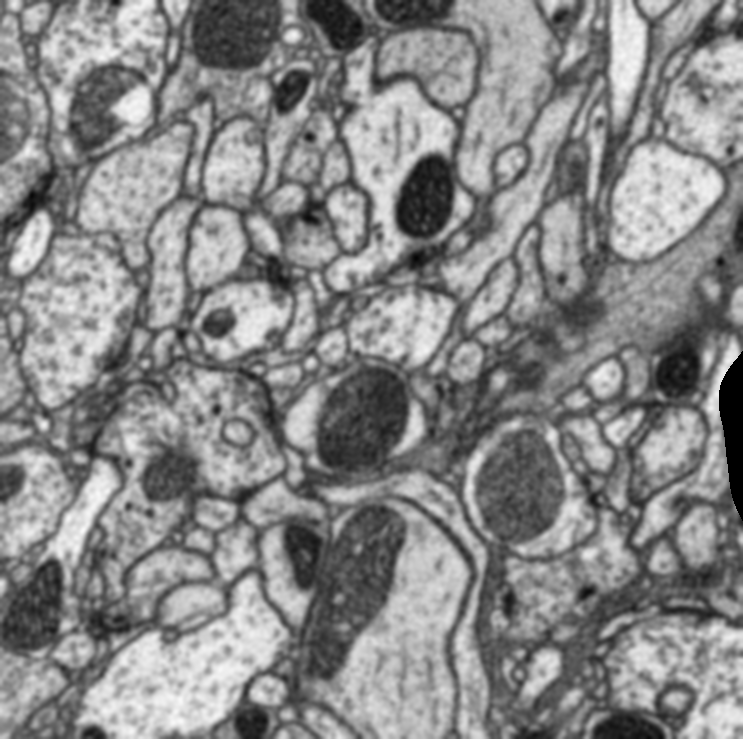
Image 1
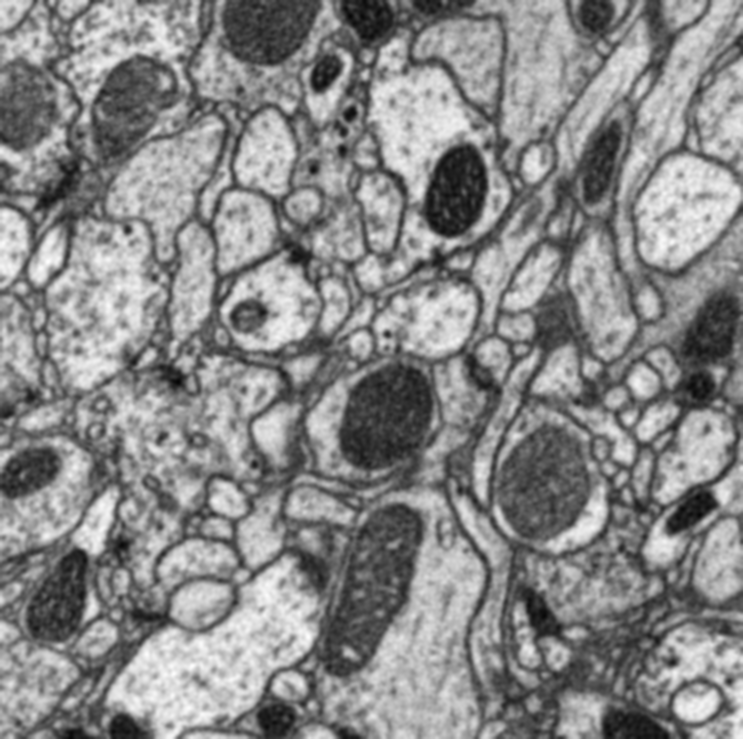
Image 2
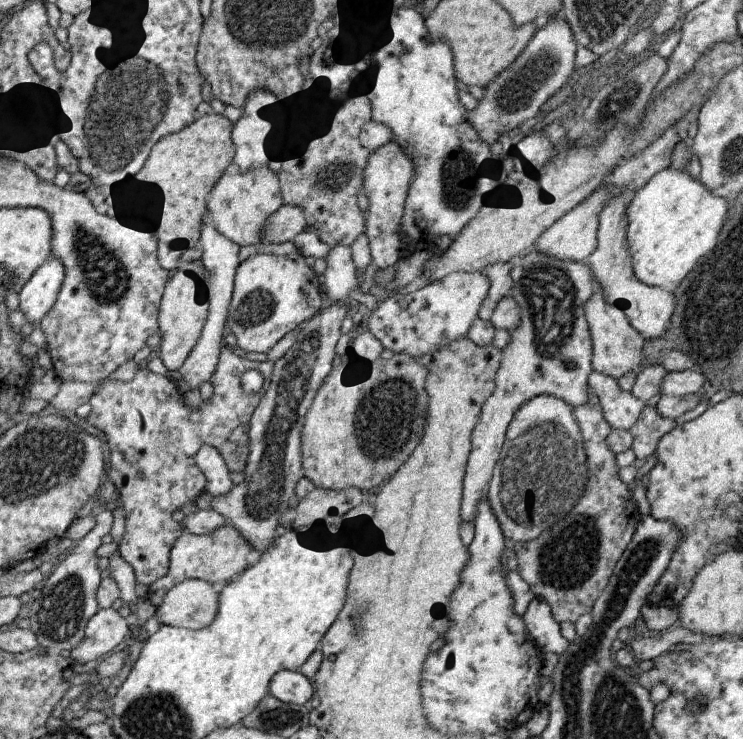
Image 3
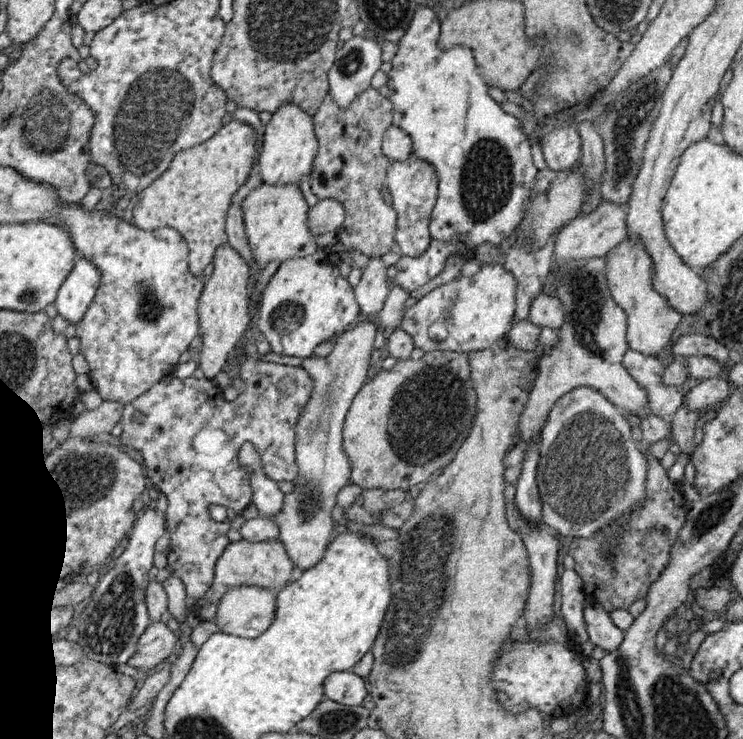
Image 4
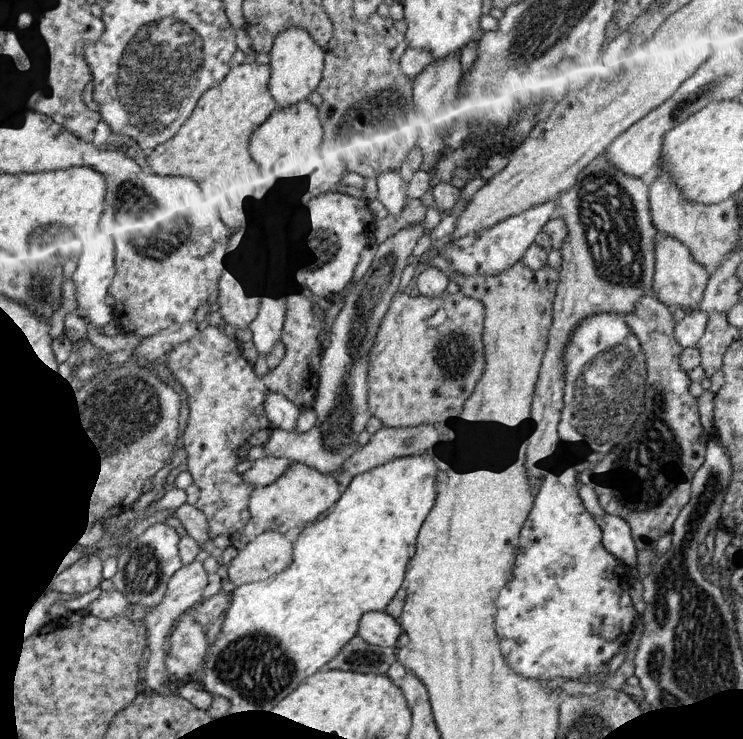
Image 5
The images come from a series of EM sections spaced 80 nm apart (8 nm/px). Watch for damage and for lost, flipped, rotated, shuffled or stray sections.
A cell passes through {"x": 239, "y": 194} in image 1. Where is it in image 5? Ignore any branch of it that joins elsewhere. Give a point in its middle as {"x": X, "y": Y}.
{"x": 296, "y": 61}

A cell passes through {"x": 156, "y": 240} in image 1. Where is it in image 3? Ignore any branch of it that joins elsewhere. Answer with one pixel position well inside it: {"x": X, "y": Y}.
{"x": 183, "y": 309}

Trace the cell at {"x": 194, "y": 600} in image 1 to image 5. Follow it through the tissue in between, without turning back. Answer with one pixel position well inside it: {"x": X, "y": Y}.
{"x": 268, "y": 555}

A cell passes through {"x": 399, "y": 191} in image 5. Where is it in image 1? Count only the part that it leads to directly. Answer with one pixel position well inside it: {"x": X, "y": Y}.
{"x": 303, "y": 326}

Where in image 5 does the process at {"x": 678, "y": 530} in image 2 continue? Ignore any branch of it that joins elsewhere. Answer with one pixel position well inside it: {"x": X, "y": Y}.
{"x": 690, "y": 666}

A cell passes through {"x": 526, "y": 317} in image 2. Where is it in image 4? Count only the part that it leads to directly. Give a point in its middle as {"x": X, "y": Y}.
{"x": 546, "y": 312}

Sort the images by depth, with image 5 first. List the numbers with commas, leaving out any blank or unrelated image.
5, 3, 4, 2, 1

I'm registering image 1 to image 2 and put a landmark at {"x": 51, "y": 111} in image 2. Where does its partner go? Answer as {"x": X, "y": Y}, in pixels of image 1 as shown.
{"x": 20, "y": 121}

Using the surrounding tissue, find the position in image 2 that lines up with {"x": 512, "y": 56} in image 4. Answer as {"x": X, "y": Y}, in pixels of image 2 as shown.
{"x": 489, "y": 63}

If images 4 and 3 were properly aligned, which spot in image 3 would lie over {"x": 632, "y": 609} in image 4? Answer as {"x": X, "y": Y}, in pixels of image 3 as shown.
{"x": 581, "y": 622}

